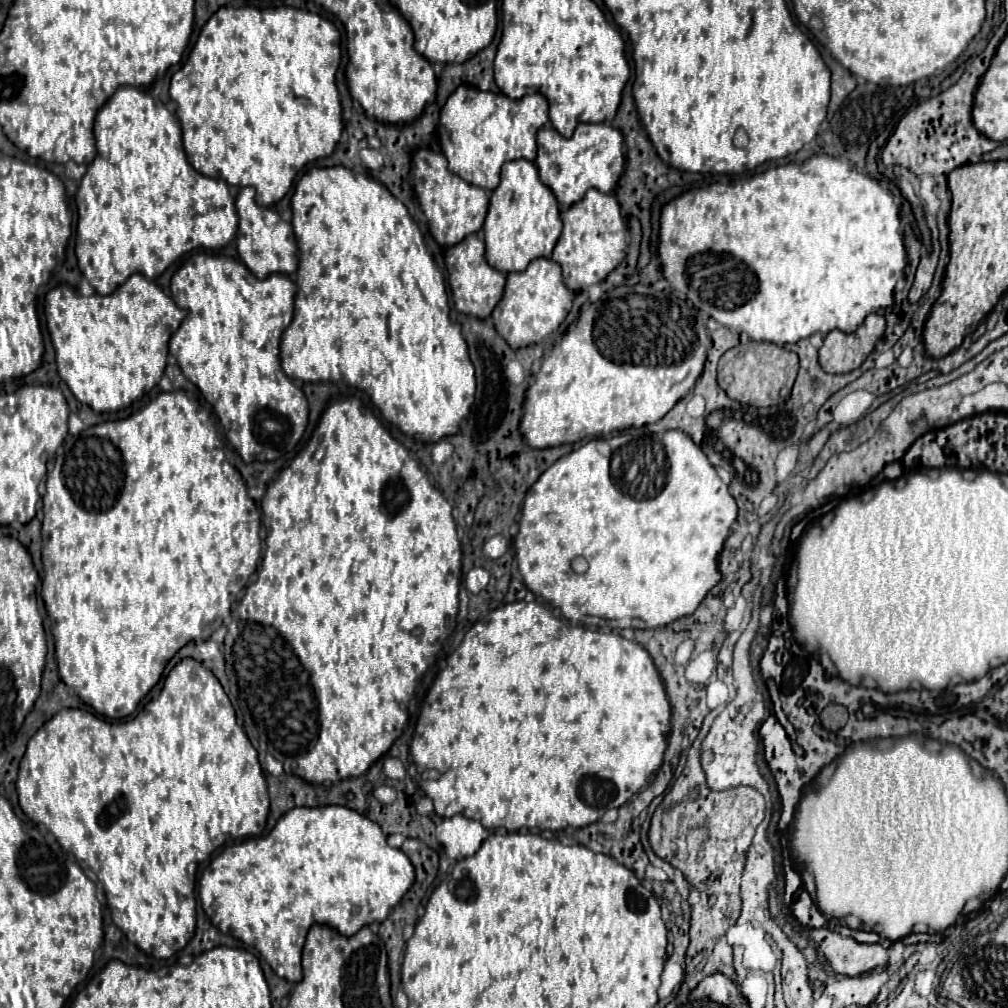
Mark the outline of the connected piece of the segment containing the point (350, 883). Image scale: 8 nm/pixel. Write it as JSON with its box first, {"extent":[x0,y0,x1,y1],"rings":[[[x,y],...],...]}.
{"extent":[199,805,415,983],"rings":[[[319,805],[319,807],[295,807],[291,811],[287,811],[279,821],[277,825],[265,835],[265,837],[249,837],[241,843],[235,843],[235,845],[229,845],[225,847],[201,873],[201,879],[199,879],[199,899],[201,899],[201,905],[207,913],[207,917],[211,919],[211,923],[215,927],[219,927],[223,933],[227,935],[233,935],[237,939],[241,939],[243,943],[255,947],[261,957],[271,965],[271,969],[283,977],[283,979],[289,979],[293,983],[301,981],[301,949],[303,949],[303,943],[305,943],[305,935],[309,931],[309,927],[313,923],[323,923],[323,925],[329,925],[333,929],[337,929],[339,933],[343,935],[353,935],[357,933],[363,925],[371,925],[371,923],[381,923],[383,919],[387,919],[389,915],[389,909],[395,907],[403,895],[407,893],[407,887],[411,887],[411,879],[415,879],[415,871],[411,867],[411,861],[407,859],[407,855],[403,855],[401,849],[395,849],[395,847],[389,847],[387,841],[385,841],[385,833],[381,831],[381,827],[377,823],[373,823],[371,819],[367,819],[365,815],[359,815],[357,811],[353,809],[347,809],[347,807],[341,807],[341,805]]]}

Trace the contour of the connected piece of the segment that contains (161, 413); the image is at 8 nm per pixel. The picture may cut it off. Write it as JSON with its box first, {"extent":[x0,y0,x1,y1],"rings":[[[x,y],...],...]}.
{"extent":[41,389,261,719],"rings":[[[175,389],[171,393],[165,391],[159,393],[141,411],[131,413],[121,421],[93,425],[81,431],[77,437],[69,435],[57,451],[55,467],[47,473],[45,485],[47,485],[47,491],[43,495],[45,519],[42,520],[41,527],[42,563],[45,573],[43,573],[41,597],[45,601],[49,617],[53,619],[53,637],[55,637],[59,675],[69,687],[73,687],[73,691],[81,697],[81,701],[91,705],[97,713],[101,713],[107,719],[123,719],[135,711],[139,701],[159,681],[167,661],[185,643],[207,639],[229,617],[231,603],[235,601],[237,593],[245,589],[249,577],[257,569],[257,561],[261,553],[261,539],[259,539],[261,515],[255,501],[247,495],[247,487],[241,479],[241,473],[225,459],[211,413],[205,411],[199,401],[187,397],[185,391],[181,389]]]}

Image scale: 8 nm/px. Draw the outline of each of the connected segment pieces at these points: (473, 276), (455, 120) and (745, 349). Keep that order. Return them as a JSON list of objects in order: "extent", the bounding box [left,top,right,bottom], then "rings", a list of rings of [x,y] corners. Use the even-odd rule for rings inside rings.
[{"extent":[445,233,505,317],"rings":[[[471,233],[457,245],[447,247],[445,251],[445,265],[449,275],[449,287],[453,295],[453,305],[459,313],[473,315],[473,317],[489,317],[493,307],[499,303],[505,287],[505,275],[501,271],[495,271],[485,261],[485,247],[483,247],[483,233]]]},{"extent":[437,85,549,189],"rings":[[[459,85],[445,101],[437,125],[441,149],[449,161],[449,171],[471,185],[495,189],[499,171],[505,161],[527,159],[537,155],[535,135],[549,121],[549,105],[541,93],[509,99],[503,93],[479,91],[473,85]]]},{"extent":[717,343,799,407],"rings":[[[755,343],[749,345],[737,345],[729,349],[721,359],[717,367],[717,383],[727,393],[727,397],[753,407],[771,407],[777,403],[783,403],[791,395],[791,387],[795,383],[799,371],[799,359],[797,353],[787,351],[781,345],[775,343]]]}]

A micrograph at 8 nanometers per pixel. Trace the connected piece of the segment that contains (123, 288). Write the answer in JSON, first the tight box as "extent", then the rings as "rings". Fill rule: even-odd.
{"extent":[45,273,185,413],"rings":[[[133,273],[105,297],[85,297],[61,283],[45,295],[45,317],[61,379],[81,403],[105,413],[129,407],[159,383],[167,365],[167,343],[185,313],[153,281]]]}

